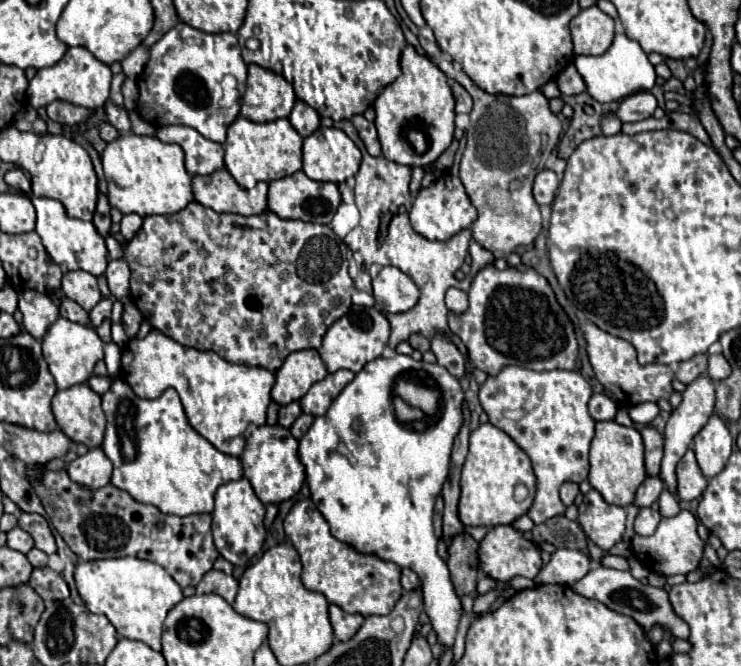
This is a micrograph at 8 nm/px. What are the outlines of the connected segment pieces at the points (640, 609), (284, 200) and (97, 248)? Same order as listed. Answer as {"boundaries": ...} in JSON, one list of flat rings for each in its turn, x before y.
{"boundaries":[[[598,566,598,568,590,570,582,580,578,580,576,584,572,584,572,590,578,592,580,596,584,596,584,598,598,600,598,602,606,604,608,608,634,618,644,630,650,630,654,624,660,624,662,628,670,628,676,638,688,638,688,634,690,634,690,630,684,624,684,620,680,620,674,614,666,590,654,588,654,586,644,586,630,572,622,572,622,570,612,570,612,568]],[[302,170,286,176,282,180,270,182,268,190,268,210,284,220,302,220,312,224,330,224,336,208,340,206,338,186,332,182,314,182]],[[32,198,32,204,34,204,36,214,38,214,36,234,40,236,46,252,50,254,50,258,56,264,66,266,68,270,76,270,76,264,78,264,80,270,86,270,86,272,90,272,94,276,102,276,106,272,108,248,106,248,104,238,98,234,98,230,94,228,92,222,68,218,66,212,64,212,64,206,58,200]]]}

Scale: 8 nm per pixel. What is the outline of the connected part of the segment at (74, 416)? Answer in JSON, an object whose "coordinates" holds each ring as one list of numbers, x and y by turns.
{"coordinates":[[78,384,68,390,58,390,54,400,52,400,52,414,56,418,58,428,78,444,84,444,88,448,100,448,104,440,104,428,106,428,106,418,100,406,100,396,88,388,88,384]]}

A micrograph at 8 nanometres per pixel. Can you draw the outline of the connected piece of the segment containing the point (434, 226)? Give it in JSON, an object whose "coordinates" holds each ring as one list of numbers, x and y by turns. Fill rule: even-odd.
{"coordinates":[[450,172,442,174,432,186,422,188,420,194,416,196,412,210,410,210,410,224,412,228,424,236,426,240,450,240,452,236,456,236,458,232,466,230,472,226,472,222,478,218,476,208,472,206,464,184,460,182,458,176,452,176]]}

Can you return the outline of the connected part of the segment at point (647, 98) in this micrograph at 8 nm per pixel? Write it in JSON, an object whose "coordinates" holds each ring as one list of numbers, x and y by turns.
{"coordinates":[[640,90,640,92,634,92,622,100,618,116,624,122,638,122,638,120,650,118,654,114,656,106,658,106,658,102,656,102,654,94]]}

